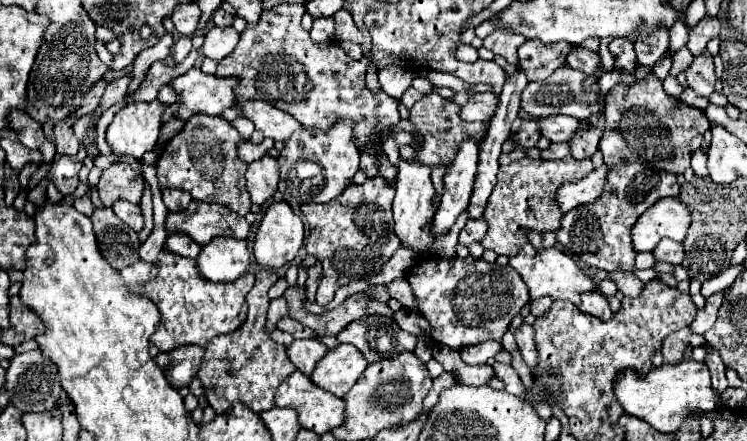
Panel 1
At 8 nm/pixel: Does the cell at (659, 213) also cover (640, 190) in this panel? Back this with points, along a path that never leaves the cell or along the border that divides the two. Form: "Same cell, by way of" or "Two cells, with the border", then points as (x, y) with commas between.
Two cells, with the border (636, 252), (631, 235), (636, 220), (645, 213), (648, 206), (655, 204), (656, 200), (665, 197), (678, 197)

